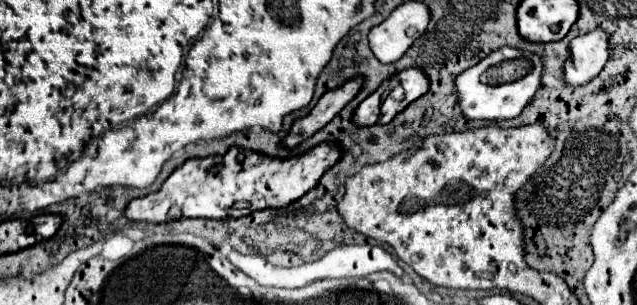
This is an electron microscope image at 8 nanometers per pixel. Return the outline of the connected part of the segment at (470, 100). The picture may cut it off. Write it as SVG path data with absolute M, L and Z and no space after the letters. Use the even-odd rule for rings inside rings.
M500 48L496 52L492 52L490 56L486 56L484 60L480 60L476 66L464 70L458 78L456 78L456 92L458 92L458 106L462 108L462 114L466 120L508 120L518 116L524 106L530 102L530 98L534 96L534 92L540 88L540 74L542 74L542 60L536 54L528 54L528 52L520 52L516 48ZM516 58L528 58L532 64L530 74L526 74L524 78L516 80L516 82L508 82L508 84L498 84L498 86L490 86L482 82L482 74L486 70L490 70L492 66L500 66L502 62L508 60L516 60Z

